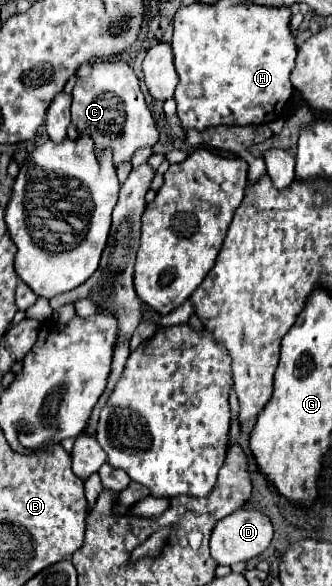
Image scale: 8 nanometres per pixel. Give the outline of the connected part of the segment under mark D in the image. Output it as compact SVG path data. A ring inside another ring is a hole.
M239 508L215 524L209 542L211 556L217 560L217 564L227 564L227 566L235 562L247 562L259 556L269 546L271 538L273 538L273 526L263 512L255 508Z

